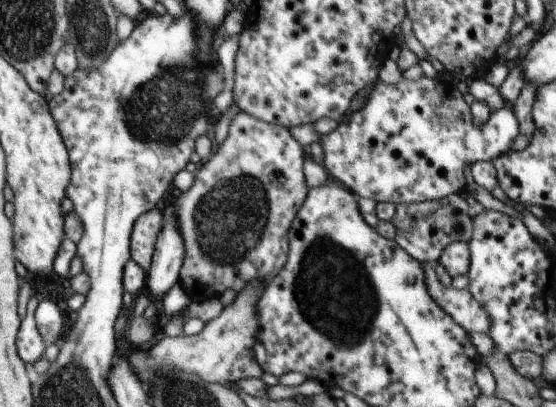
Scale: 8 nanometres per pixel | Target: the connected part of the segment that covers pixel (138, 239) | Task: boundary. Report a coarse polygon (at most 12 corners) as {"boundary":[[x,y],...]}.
{"boundary":[[143,213],[131,235],[131,259],[148,272],[163,215]]}

